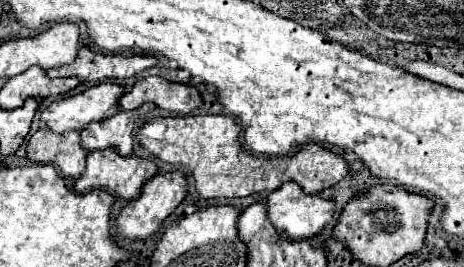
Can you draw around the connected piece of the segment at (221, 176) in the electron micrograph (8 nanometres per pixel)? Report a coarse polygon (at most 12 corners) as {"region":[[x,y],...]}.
{"region":[[230,116],[155,119],[136,135],[190,168],[206,200],[318,194],[348,174],[318,144],[256,158]]}

